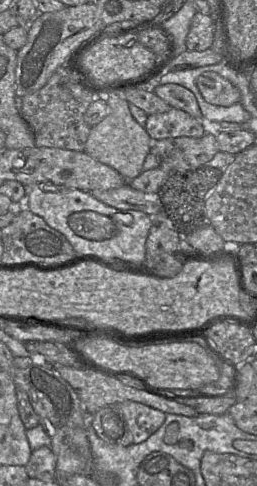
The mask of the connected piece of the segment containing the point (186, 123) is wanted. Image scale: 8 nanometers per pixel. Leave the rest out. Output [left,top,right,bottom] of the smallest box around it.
[145,107,207,140]

